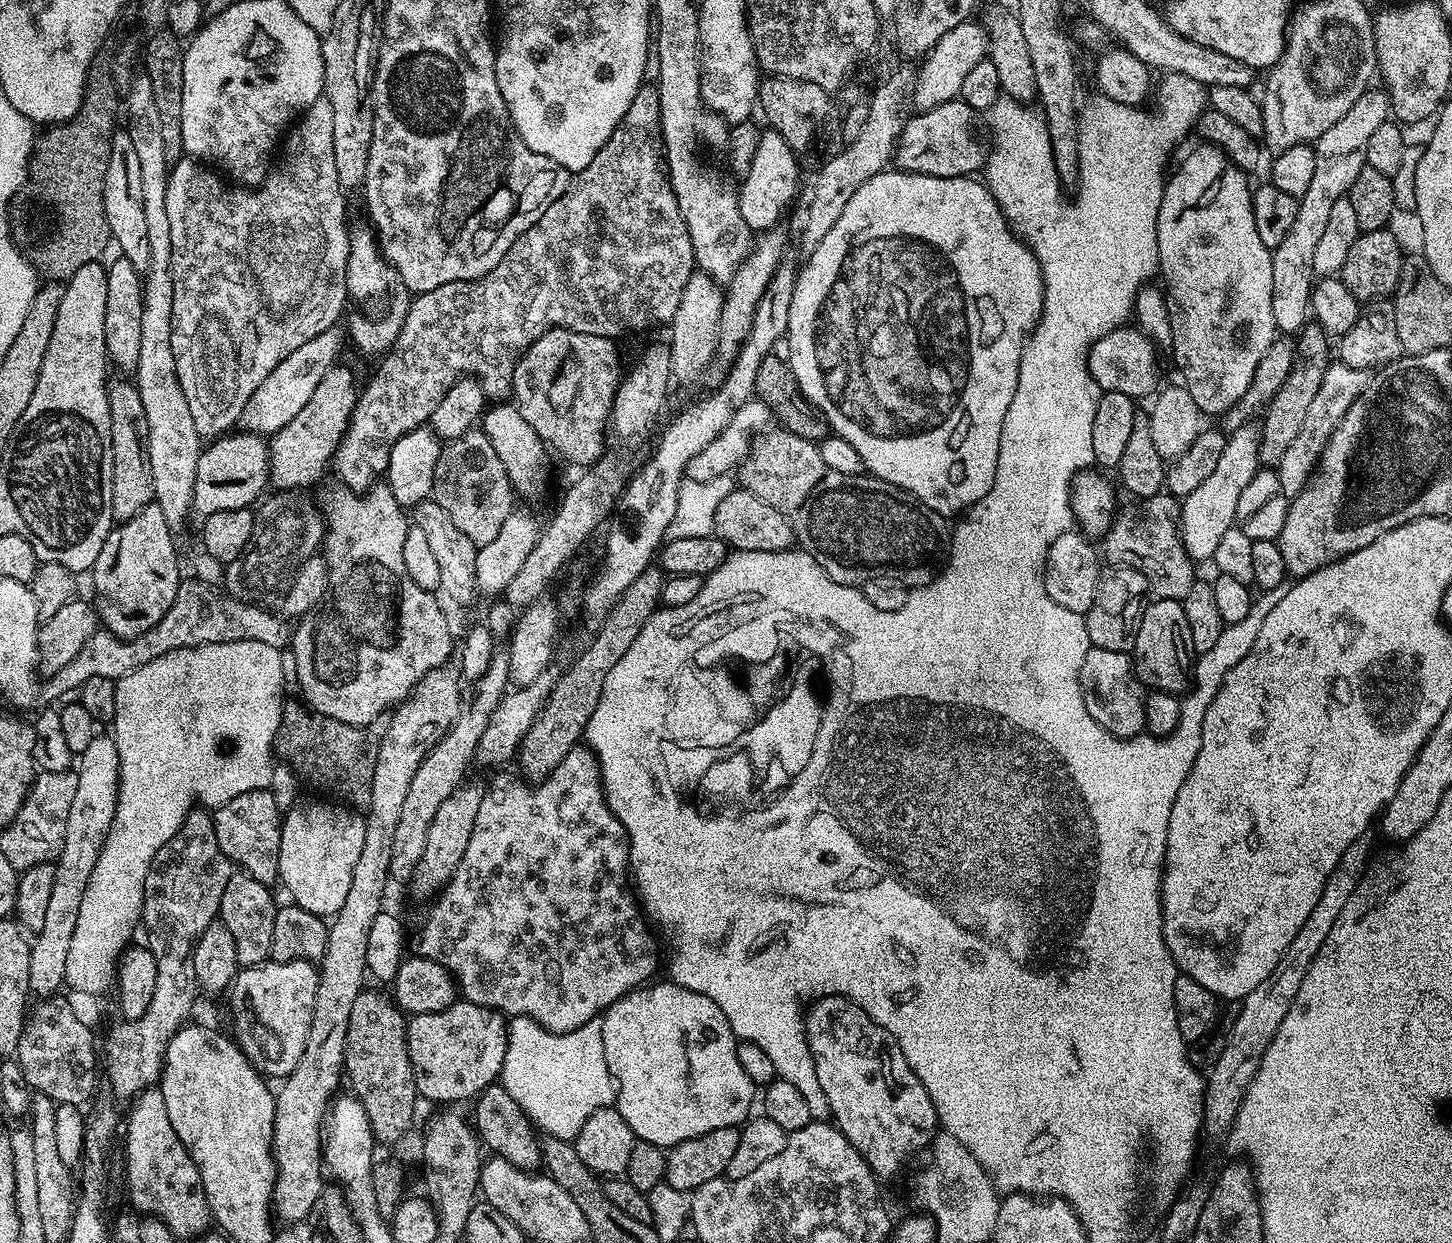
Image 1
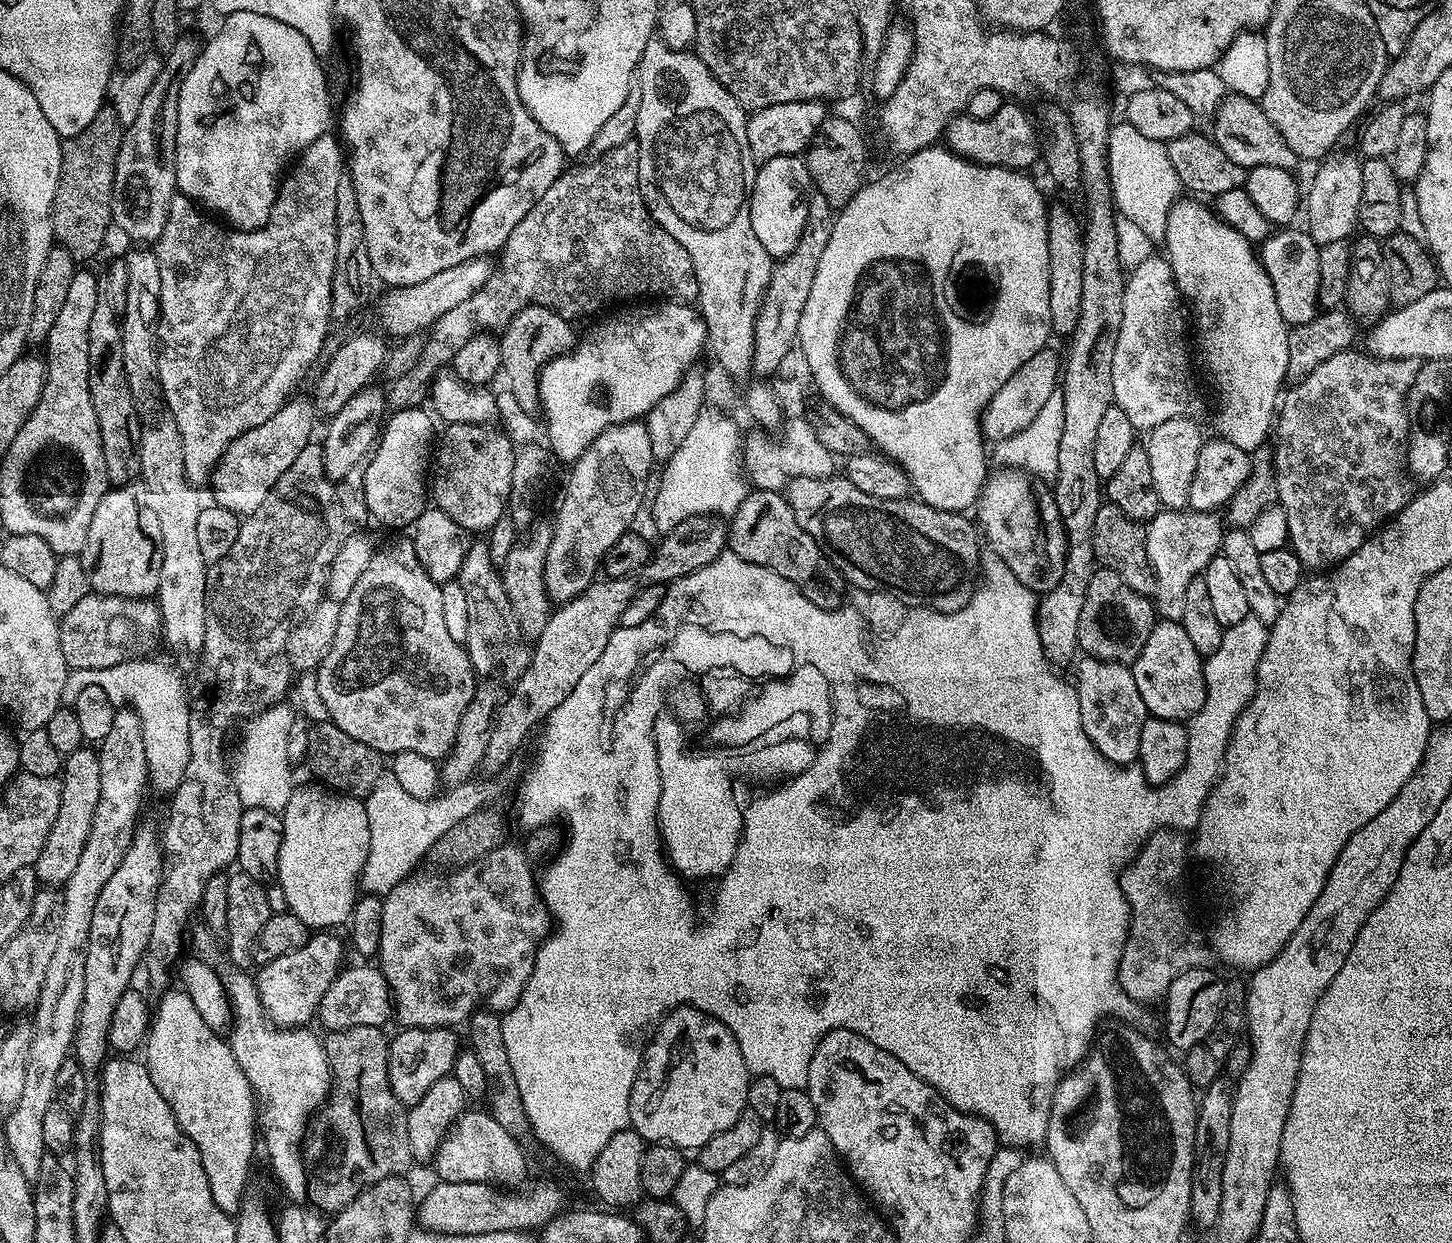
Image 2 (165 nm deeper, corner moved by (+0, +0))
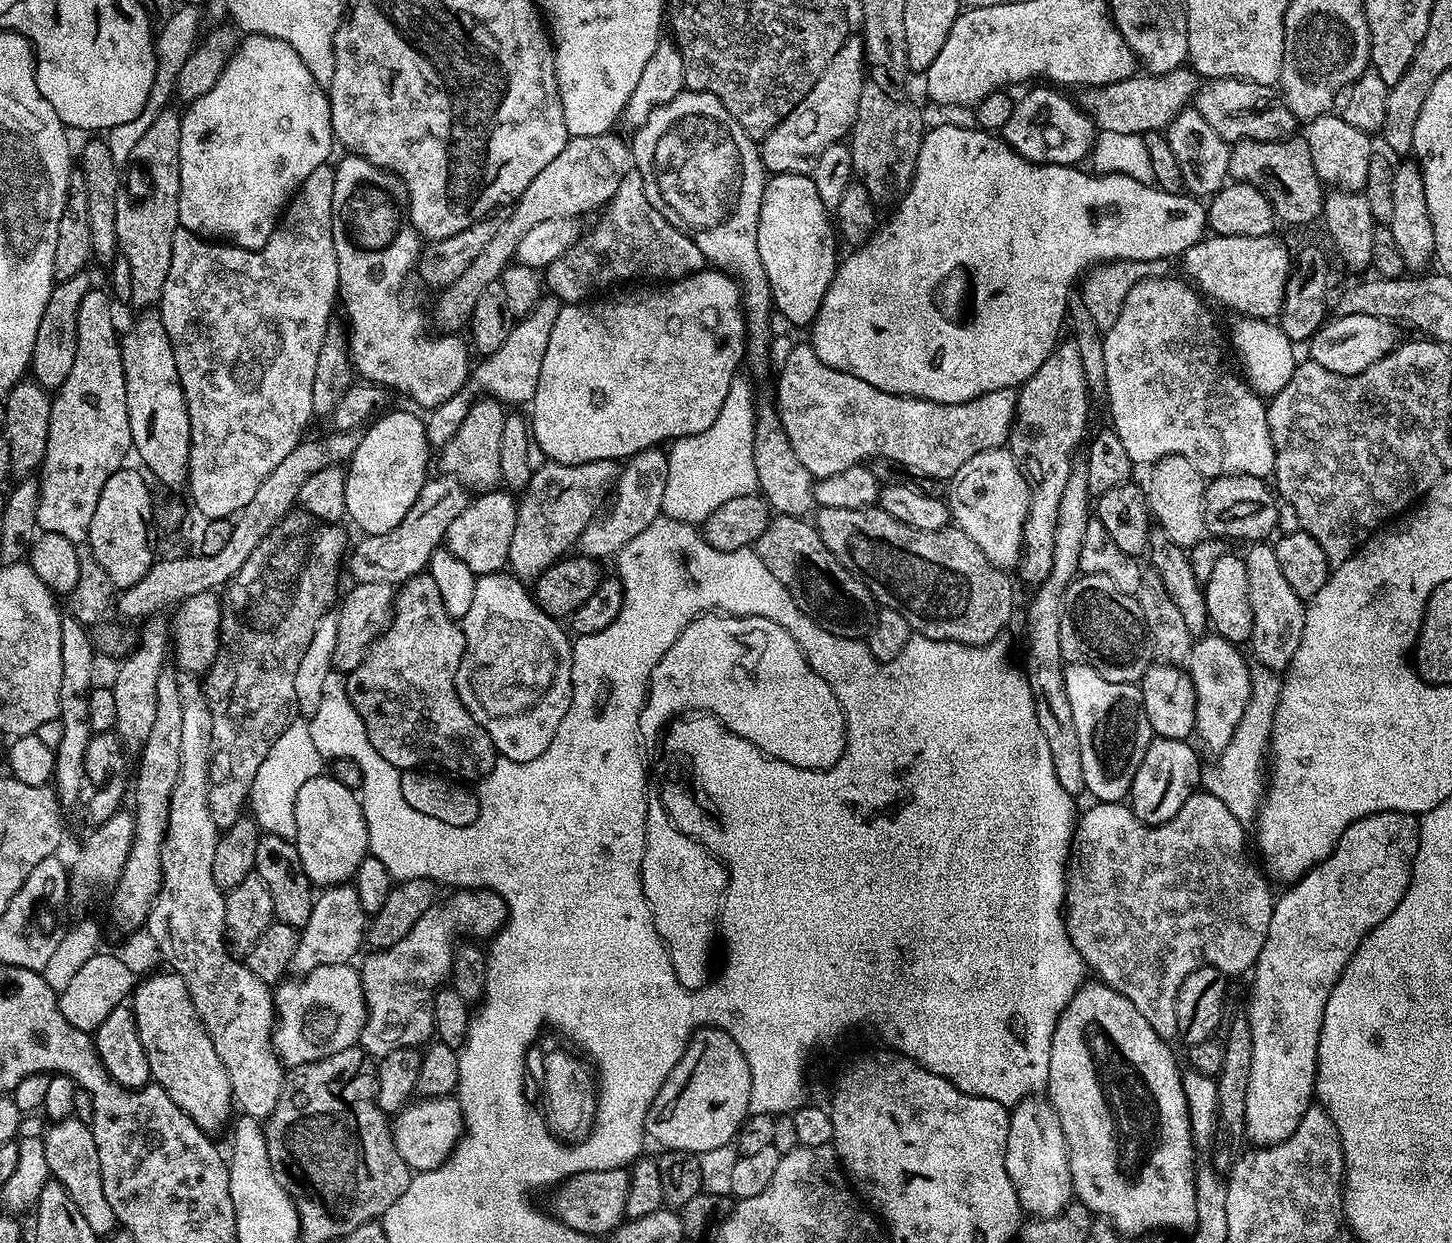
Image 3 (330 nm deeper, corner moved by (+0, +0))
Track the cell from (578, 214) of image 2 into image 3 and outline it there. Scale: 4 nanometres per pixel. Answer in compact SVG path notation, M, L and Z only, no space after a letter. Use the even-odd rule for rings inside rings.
M628 170L621 178L617 192L600 213L600 221L592 229L585 231L579 243L570 246L557 260L546 269L546 284L551 295L561 302L584 302L589 299L588 292L595 288L604 288L615 280L640 280L645 276L648 282L675 282L705 267L706 261L702 250L694 246L694 242L684 232L679 232L674 225L666 222L664 215L646 198L644 183L635 170Z

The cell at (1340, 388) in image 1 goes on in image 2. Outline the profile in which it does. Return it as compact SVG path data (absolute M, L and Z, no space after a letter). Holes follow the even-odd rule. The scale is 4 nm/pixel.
M1349 350L1334 354L1334 358L1326 358L1322 366L1317 366L1306 378L1295 381L1283 393L1282 403L1278 408L1278 415L1274 421L1274 457L1276 467L1276 484L1278 488L1279 507L1284 509L1286 522L1288 523L1288 544L1292 551L1298 554L1300 561L1304 563L1305 569L1313 573L1320 574L1325 570L1331 570L1337 567L1358 546L1365 544L1371 537L1372 533L1379 532L1397 512L1405 508L1414 495L1414 480L1411 475L1406 474L1409 467L1408 462L1408 437L1410 413L1408 410L1408 392L1412 389L1414 378L1418 374L1421 361L1415 358L1406 358L1405 360L1377 360L1375 356L1365 354L1363 351Z

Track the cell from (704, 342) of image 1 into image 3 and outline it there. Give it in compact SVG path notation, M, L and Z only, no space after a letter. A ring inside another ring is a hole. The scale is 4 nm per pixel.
M663 447L647 448L627 457L614 481L616 497L608 508L608 513L597 515L584 529L578 541L578 552L593 558L615 557L630 538L638 538L650 522L662 515L662 498L666 494L666 474L668 454Z

